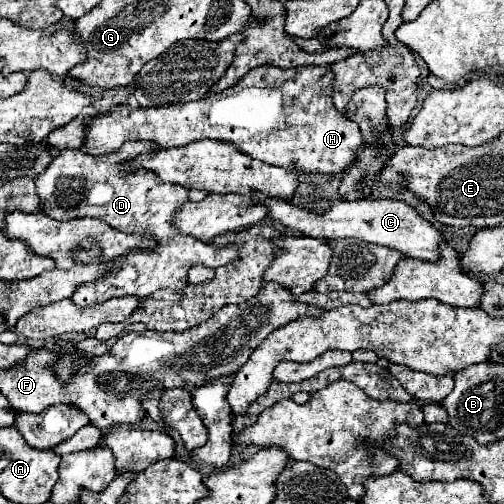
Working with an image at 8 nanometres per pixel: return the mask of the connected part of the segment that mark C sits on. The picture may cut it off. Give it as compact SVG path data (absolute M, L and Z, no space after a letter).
M267 199L265 205L269 207L269 217L289 229L303 231L309 237L321 237L321 239L361 239L367 243L377 243L389 249L399 251L403 257L423 259L431 261L439 257L439 243L445 243L443 235L425 221L415 209L401 201L391 199L359 199L359 201L337 201L327 213L317 215L311 211L305 211L301 207L293 207L281 199Z

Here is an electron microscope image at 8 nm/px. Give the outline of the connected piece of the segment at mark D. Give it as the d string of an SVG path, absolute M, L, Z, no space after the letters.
M81 149L61 151L39 175L39 179L35 179L37 195L43 201L43 213L57 221L81 217L101 219L123 233L133 231L137 235L151 235L159 241L159 247L143 253L131 253L131 265L111 269L95 283L83 283L83 287L79 287L79 291L71 297L75 305L97 305L125 295L149 297L165 287L183 289L187 285L187 271L193 263L203 263L216 269L237 259L239 252L235 245L215 249L199 239L191 239L189 235L175 231L173 213L187 201L189 191L185 187L167 185L155 179L155 173L143 169L129 173L127 179L121 179L121 171L117 169L119 163L105 159L113 159L113 155L93 157L85 155Z

